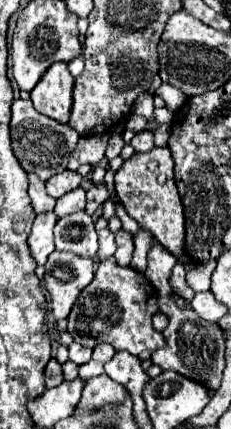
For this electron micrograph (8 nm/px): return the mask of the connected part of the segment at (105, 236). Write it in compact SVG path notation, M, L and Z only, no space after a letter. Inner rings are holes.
M103 216L97 220L95 228L97 228L97 234L99 234L99 252L97 252L97 258L105 260L105 258L109 258L109 256L115 254L113 232L107 228L107 220Z

